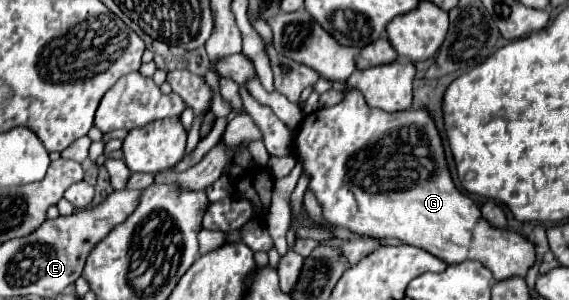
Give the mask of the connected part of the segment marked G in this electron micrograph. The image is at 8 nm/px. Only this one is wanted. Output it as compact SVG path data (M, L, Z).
M360 90L348 92L342 102L304 116L294 138L294 156L308 176L308 190L318 198L324 220L332 226L348 228L360 236L374 236L382 240L398 238L434 254L446 264L478 260L494 274L494 280L510 276L524 278L526 270L534 264L536 250L532 240L516 232L490 226L480 216L472 198L454 186L446 166L442 140L426 110L388 114L378 108L370 108Z

